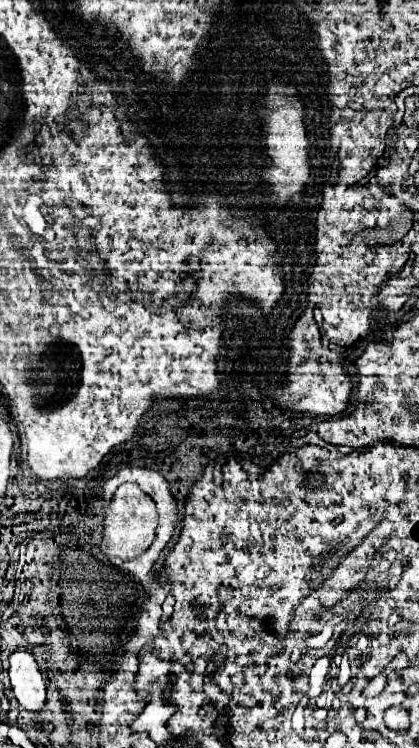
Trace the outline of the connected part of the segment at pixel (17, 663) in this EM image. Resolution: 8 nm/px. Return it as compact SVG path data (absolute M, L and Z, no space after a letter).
M18 647L10 653L10 685L20 707L28 711L42 711L46 685L34 655L26 647Z

